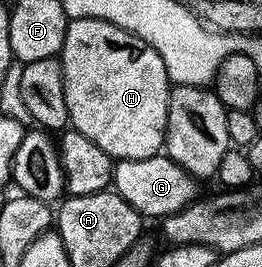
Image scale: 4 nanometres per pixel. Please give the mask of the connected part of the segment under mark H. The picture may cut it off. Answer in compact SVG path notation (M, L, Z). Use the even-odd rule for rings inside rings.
M73 18L67 24L61 61L70 125L81 136L89 136L112 160L145 160L164 149L173 83L165 60L145 40L100 18Z

